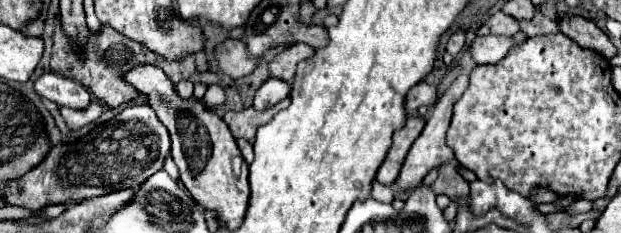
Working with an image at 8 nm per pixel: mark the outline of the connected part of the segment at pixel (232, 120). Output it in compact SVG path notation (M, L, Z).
M289 98L281 100L279 104L263 110L263 112L259 112L259 110L255 110L255 108L247 108L247 110L235 112L235 114L233 114L233 112L227 112L227 114L223 116L223 120L227 122L227 126L229 126L229 130L231 130L231 134L233 134L235 138L245 138L247 142L253 144L253 142L255 142L255 130L257 130L259 126L267 124L279 110L283 110L283 108L287 108L287 106L289 106Z

